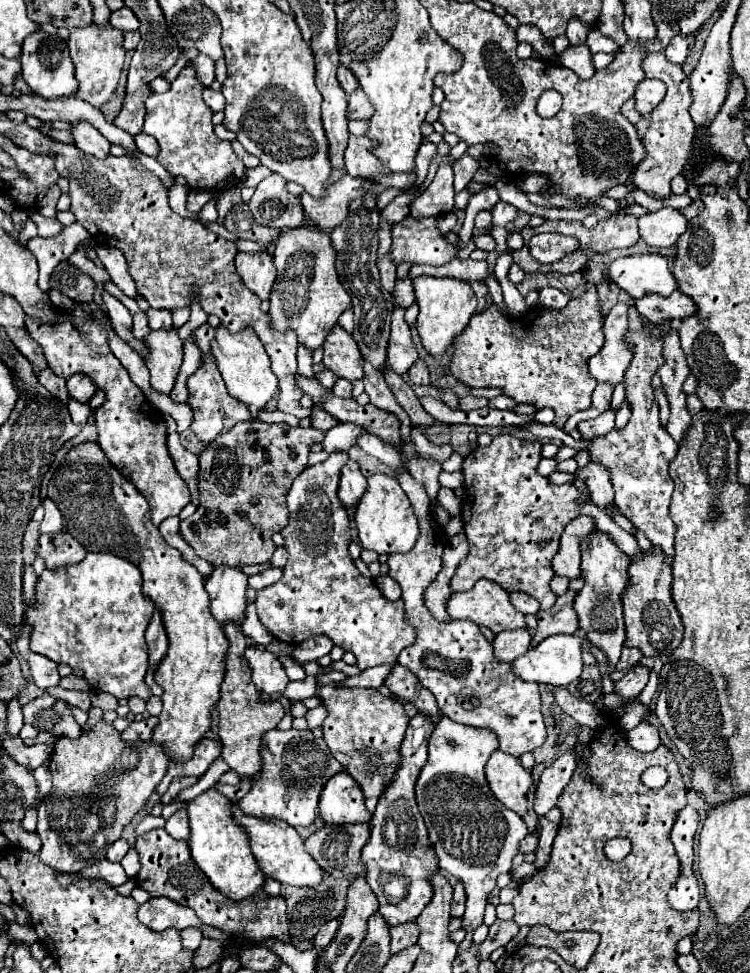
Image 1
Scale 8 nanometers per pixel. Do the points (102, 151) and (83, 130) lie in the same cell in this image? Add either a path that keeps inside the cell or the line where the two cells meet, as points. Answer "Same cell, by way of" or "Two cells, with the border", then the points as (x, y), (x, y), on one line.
Same cell, by way of (87, 145)

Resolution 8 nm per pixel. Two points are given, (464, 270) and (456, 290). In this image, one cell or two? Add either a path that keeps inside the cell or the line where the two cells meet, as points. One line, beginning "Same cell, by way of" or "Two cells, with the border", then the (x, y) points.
Two cells, with the border (412, 283), (414, 282), (414, 279), (417, 279), (422, 275), (439, 278), (451, 277), (469, 282)

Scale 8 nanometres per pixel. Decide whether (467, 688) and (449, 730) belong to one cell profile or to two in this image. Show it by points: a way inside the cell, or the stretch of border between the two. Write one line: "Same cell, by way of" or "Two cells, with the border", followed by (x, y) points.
Two cells, with the border (440, 715), (445, 715), (452, 719), (452, 721), (457, 721), (464, 725), (494, 730), (498, 736), (499, 748)

